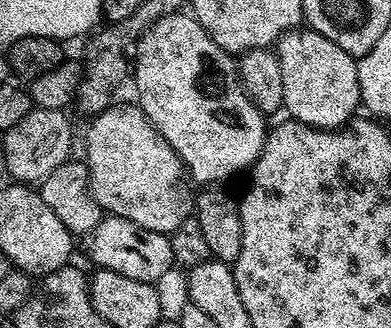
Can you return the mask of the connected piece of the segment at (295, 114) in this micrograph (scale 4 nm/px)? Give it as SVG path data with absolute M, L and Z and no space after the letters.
M292 30L279 37L277 55L281 66L283 108L290 119L299 124L308 124L310 128L339 130L358 113L355 111L360 111L358 63L356 57L341 50L341 46L337 46L337 42L329 42L329 38L325 38L319 32Z

